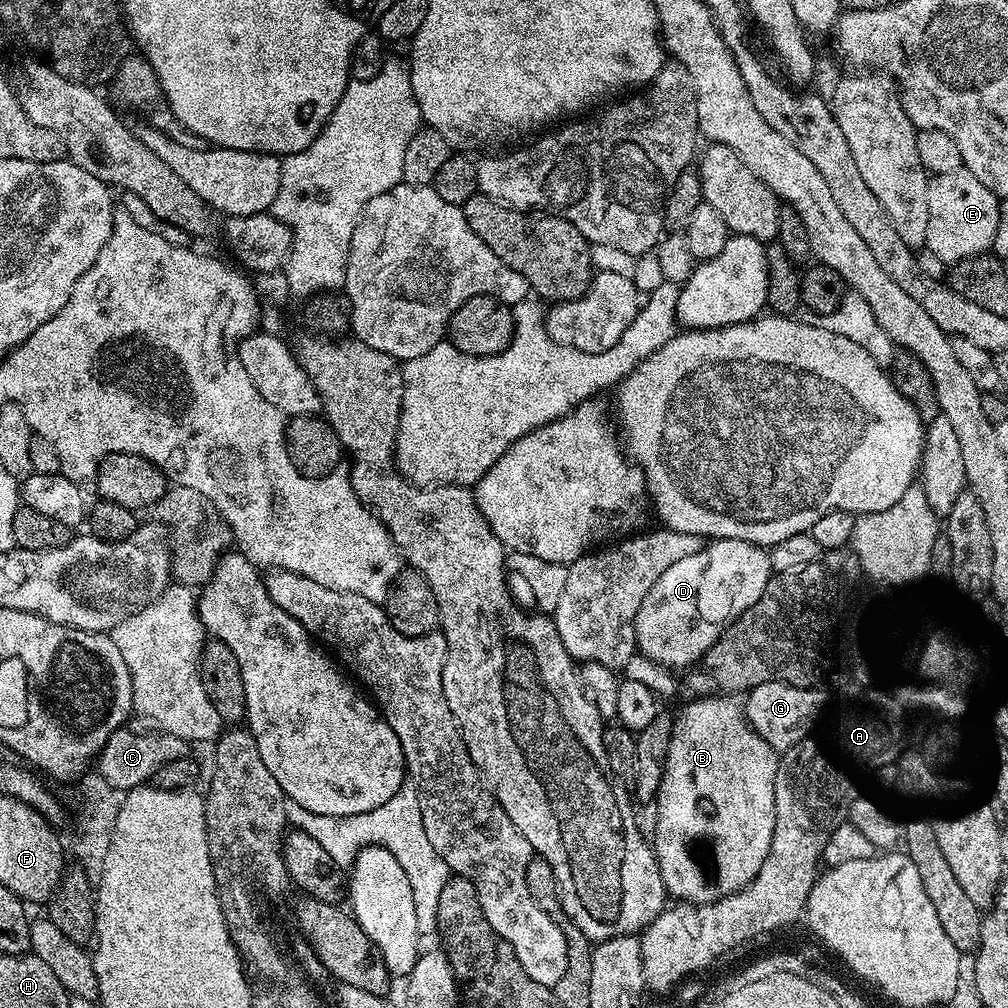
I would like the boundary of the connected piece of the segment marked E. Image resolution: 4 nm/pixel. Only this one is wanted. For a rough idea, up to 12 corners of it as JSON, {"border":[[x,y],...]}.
{"border":[[966,167],[928,181],[924,248],[945,266],[983,256],[999,196]]}

